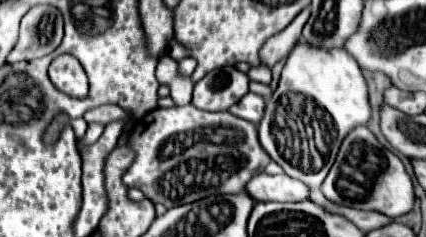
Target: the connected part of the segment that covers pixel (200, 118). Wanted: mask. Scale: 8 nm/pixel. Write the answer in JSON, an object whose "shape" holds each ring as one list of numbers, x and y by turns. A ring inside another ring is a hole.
{"shape":[[172,106,172,108,156,108,148,112,148,122,138,120,132,130,132,146,136,152,134,164,126,170,122,176,122,182,128,188,140,188,146,198,150,198,154,204,162,202,166,208,196,202,200,198,212,196,212,194,236,194,242,192,252,174,264,172,266,164,270,162,268,154,264,154,264,148,258,142,258,136,254,136,254,126,248,120,242,120,230,112,204,112,188,106]]}

